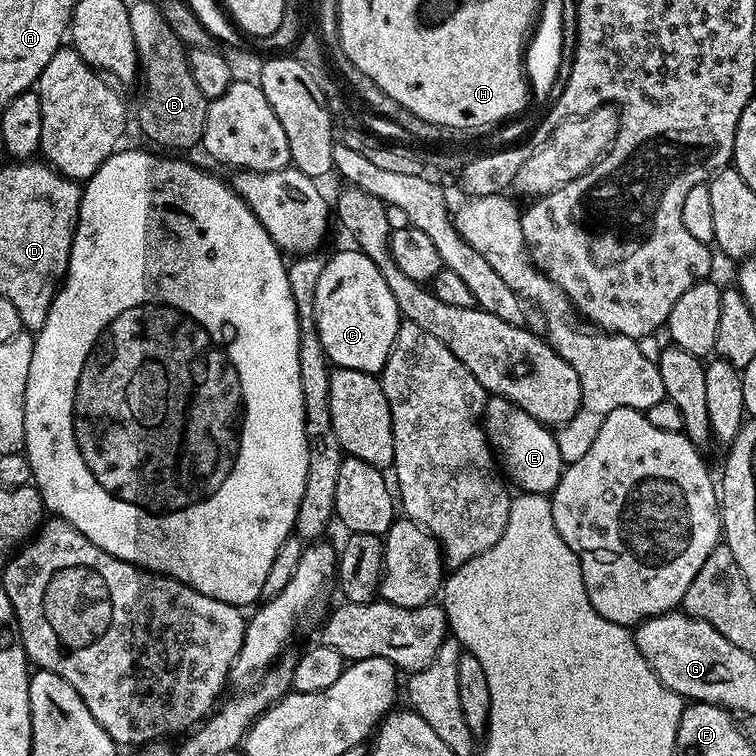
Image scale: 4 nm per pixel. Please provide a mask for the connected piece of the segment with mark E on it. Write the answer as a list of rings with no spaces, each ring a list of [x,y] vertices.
[[[492,396],[485,403],[482,427],[503,473],[520,485],[521,491],[547,495],[556,488],[566,465],[558,450],[555,433],[547,425],[538,423],[509,400]]]

